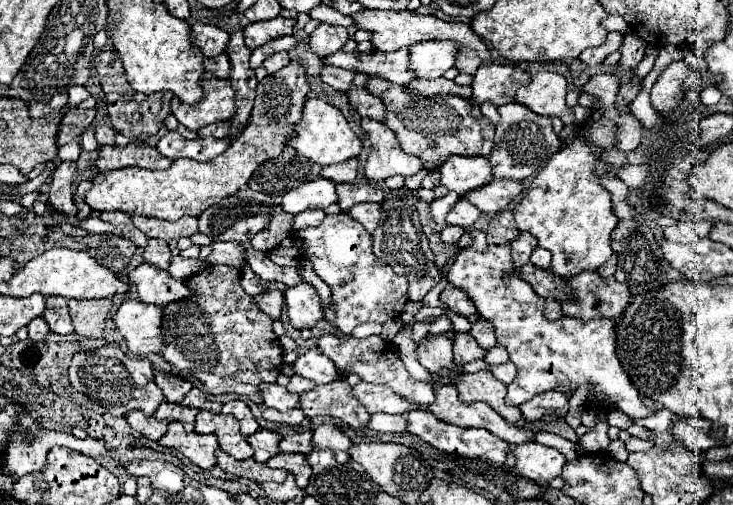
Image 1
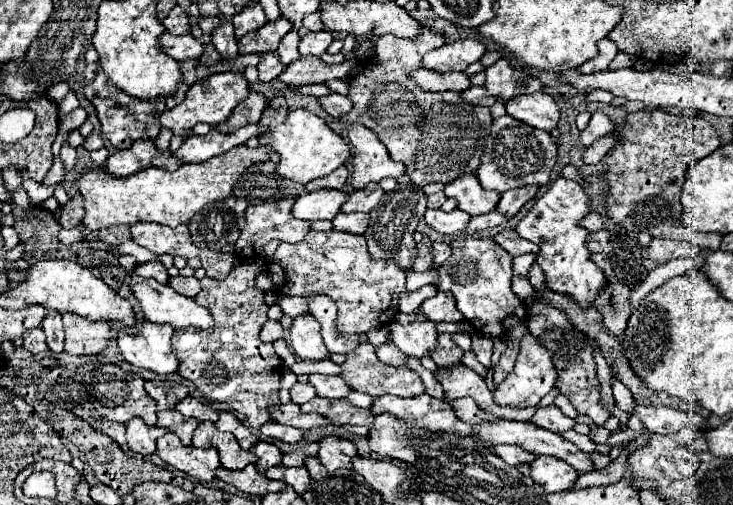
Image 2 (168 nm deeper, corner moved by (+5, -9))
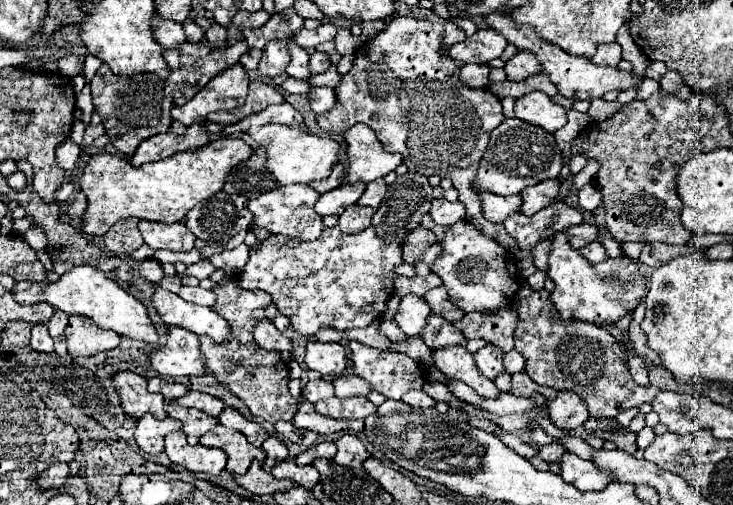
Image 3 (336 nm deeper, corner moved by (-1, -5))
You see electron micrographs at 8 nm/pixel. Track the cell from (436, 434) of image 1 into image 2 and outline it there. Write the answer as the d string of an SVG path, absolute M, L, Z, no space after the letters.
M495 445L495 447L491 447L505 463L509 463L509 465L521 465L521 463L531 463L533 459L537 459L537 455L533 455L533 453L529 453L527 449L517 449L517 445Z

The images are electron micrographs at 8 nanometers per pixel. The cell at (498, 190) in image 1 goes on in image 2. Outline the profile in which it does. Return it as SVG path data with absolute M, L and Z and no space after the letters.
M537 185L505 191L505 193L501 195L501 201L499 201L499 205L497 205L497 211L511 219L511 217L515 217L515 215L525 207L527 201L531 201L531 199L537 195L537 191L539 191Z

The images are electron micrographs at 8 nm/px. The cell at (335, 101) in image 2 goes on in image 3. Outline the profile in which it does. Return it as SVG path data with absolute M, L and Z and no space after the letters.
M313 87L307 97L309 97L309 103L311 103L311 109L317 115L325 113L325 111L331 111L337 103L337 95L331 87Z

